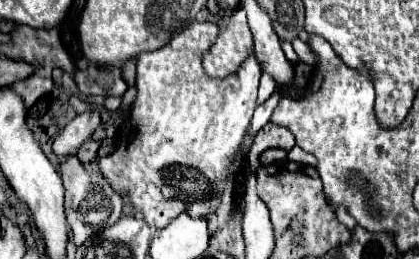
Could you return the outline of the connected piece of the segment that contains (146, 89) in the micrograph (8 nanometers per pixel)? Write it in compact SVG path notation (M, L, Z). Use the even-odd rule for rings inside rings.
M196 20L186 30L176 34L164 48L138 56L138 96L130 108L130 116L122 124L122 142L114 154L98 158L102 176L114 190L128 192L128 200L154 228L168 226L168 220L182 212L190 212L190 216L214 216L224 190L226 168L232 164L256 108L258 80L262 70L254 52L250 52L240 70L236 70L236 74L228 74L228 78L208 78L208 74L204 74L202 58L212 48L212 42L216 42L218 32L220 26L216 22Z

